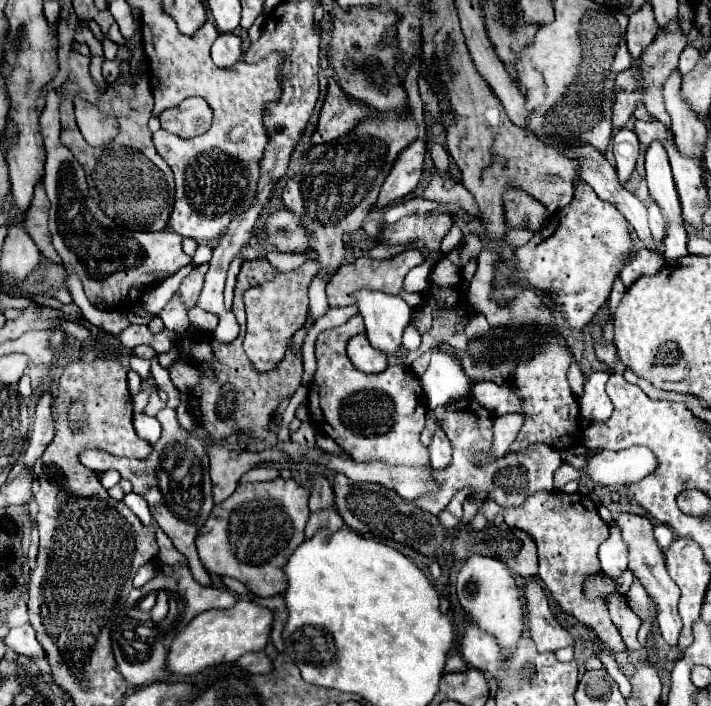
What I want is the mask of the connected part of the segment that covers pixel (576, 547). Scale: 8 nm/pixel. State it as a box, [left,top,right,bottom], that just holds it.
[504,492,626,652]

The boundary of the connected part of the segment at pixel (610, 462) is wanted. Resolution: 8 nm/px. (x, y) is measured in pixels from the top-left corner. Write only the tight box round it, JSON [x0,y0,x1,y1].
[584,446,658,486]

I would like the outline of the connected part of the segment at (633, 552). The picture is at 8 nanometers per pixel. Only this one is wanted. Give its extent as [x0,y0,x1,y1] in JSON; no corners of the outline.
[616,514,682,644]

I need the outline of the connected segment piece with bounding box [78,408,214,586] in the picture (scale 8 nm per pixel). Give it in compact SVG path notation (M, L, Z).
M162 408L156 418L162 424L162 436L152 446L152 454L146 460L118 458L118 456L112 456L110 452L98 450L98 448L86 448L78 454L78 458L86 468L90 468L94 472L106 472L106 470L114 468L120 472L122 478L130 480L134 486L134 492L146 498L156 524L172 540L176 550L188 558L188 566L190 566L196 582L208 586L210 584L208 572L204 570L204 566L198 558L196 546L194 546L196 532L206 522L206 518L212 512L210 508L214 506L204 440L200 440L192 432L184 430L176 418L176 410L172 410L172 408Z

